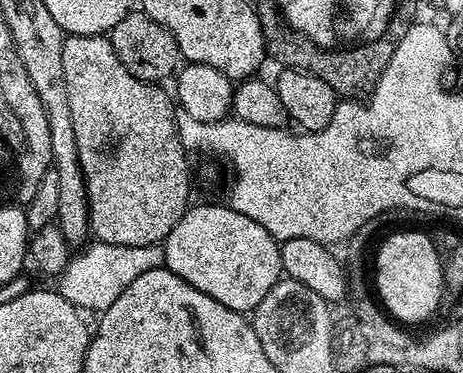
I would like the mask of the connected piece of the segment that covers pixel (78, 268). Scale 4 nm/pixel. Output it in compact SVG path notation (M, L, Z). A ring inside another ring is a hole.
M91 241L83 249L80 255L75 253L70 256L63 272L57 277L57 290L84 312L103 312L113 305L113 301L117 301L117 297L121 297L121 293L125 293L129 285L133 285L133 281L137 281L137 277L141 277L141 273L149 273L149 269L157 269L161 265L161 251L156 245L126 247Z

